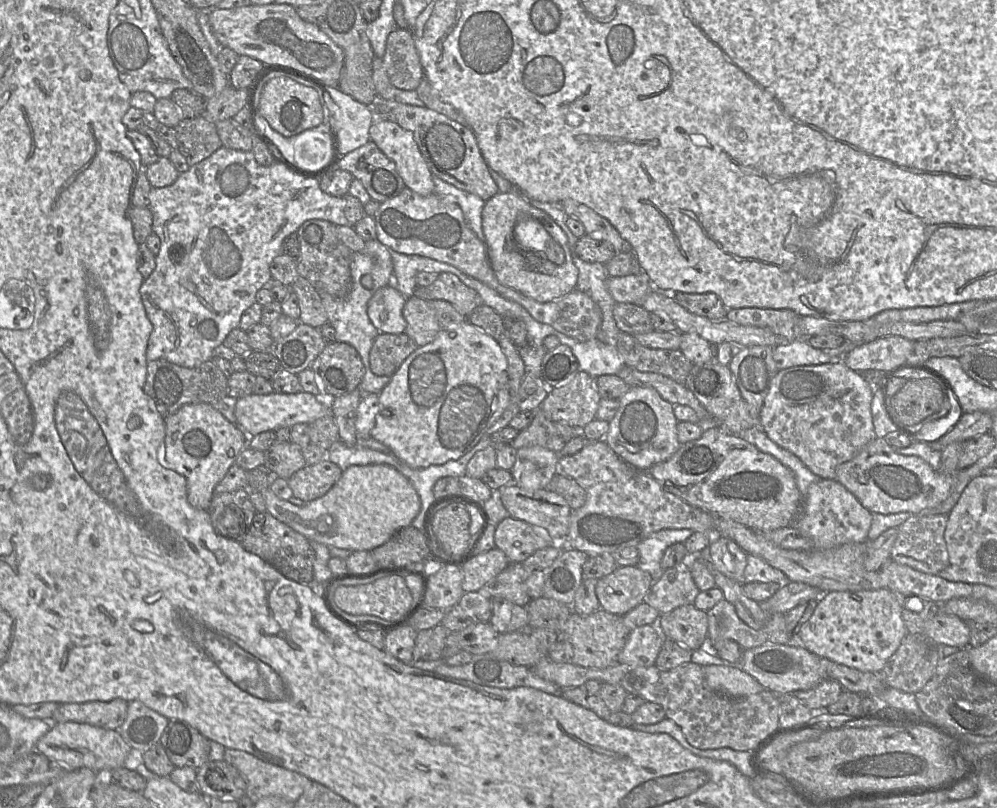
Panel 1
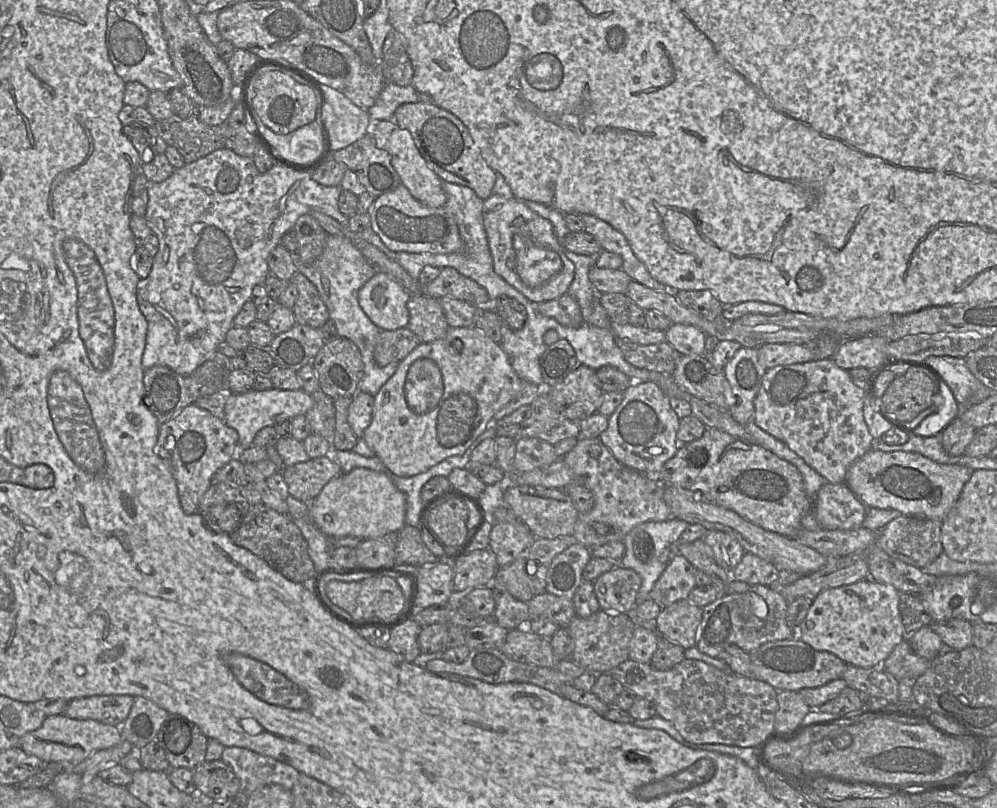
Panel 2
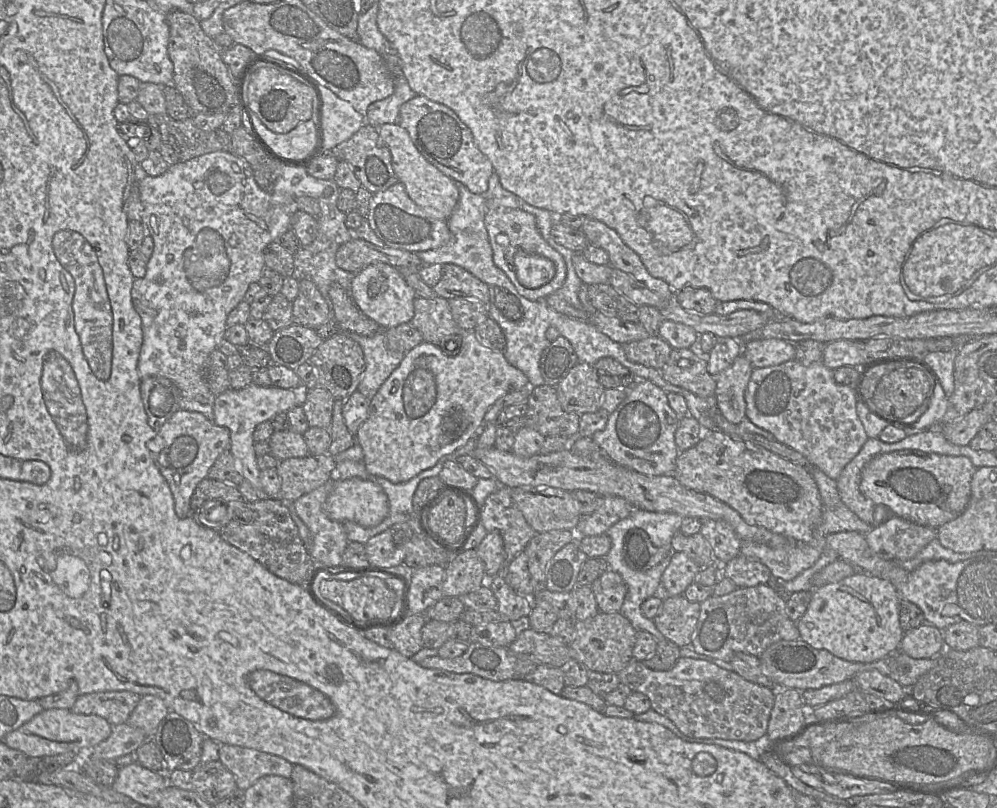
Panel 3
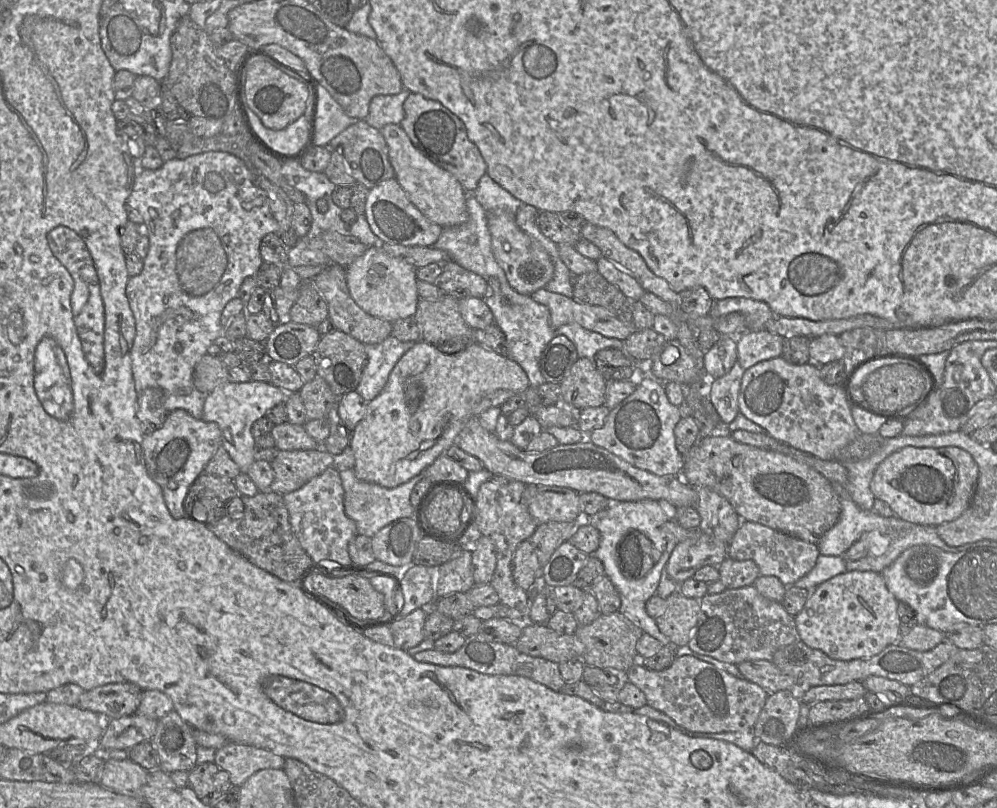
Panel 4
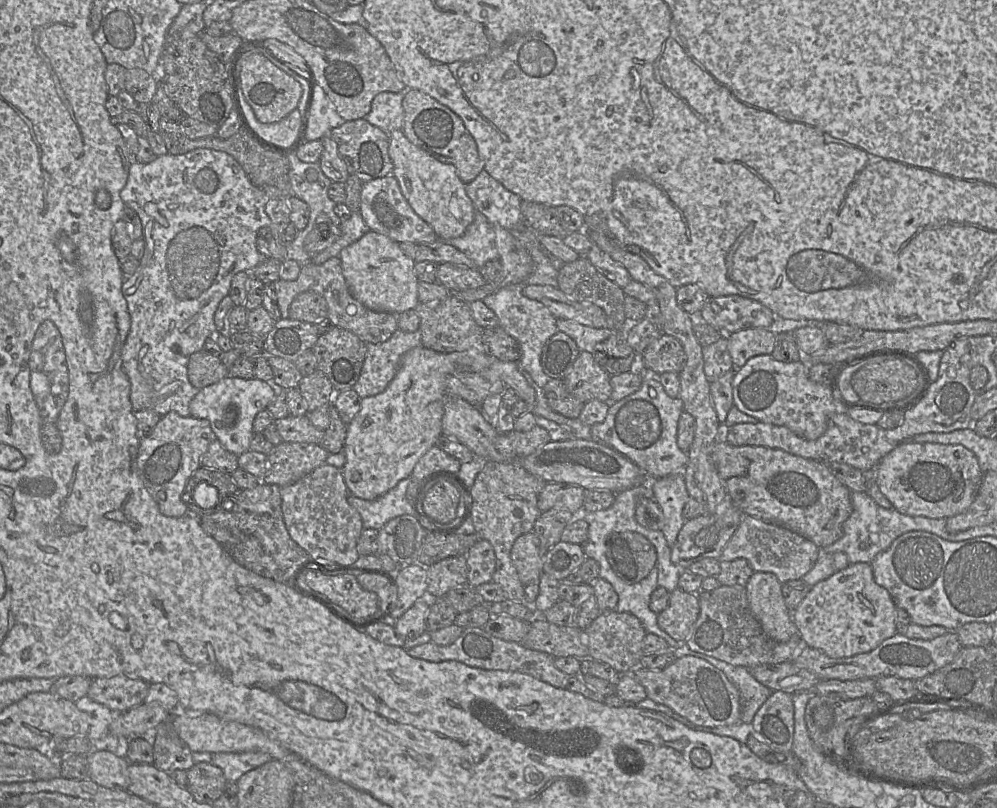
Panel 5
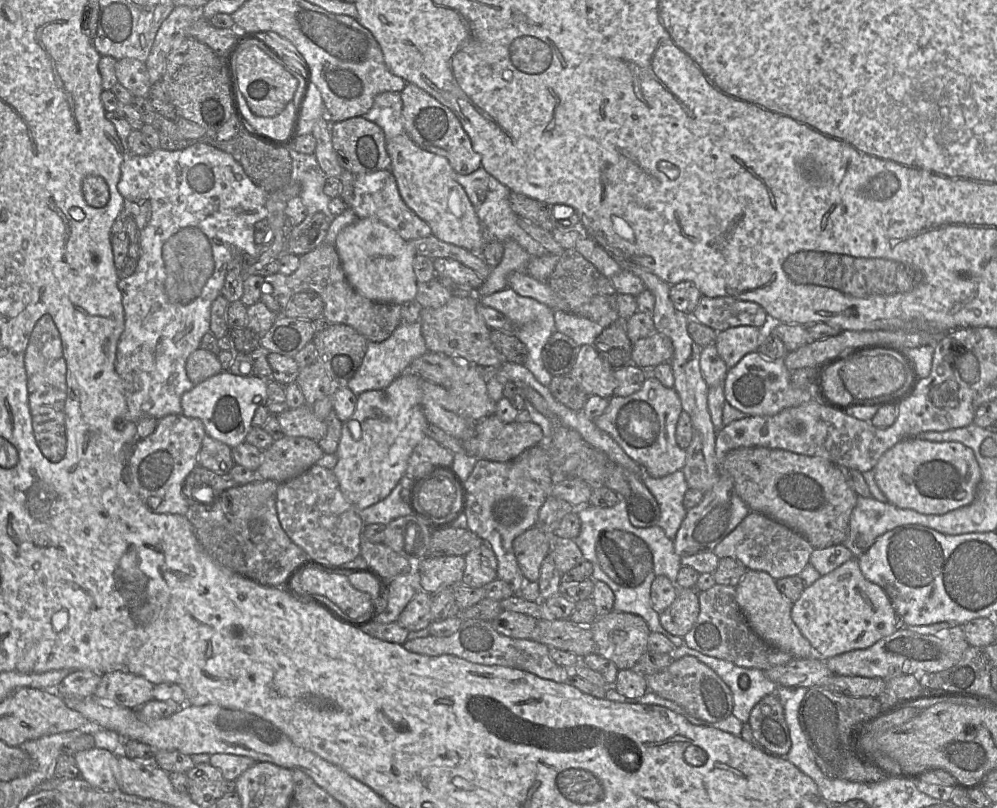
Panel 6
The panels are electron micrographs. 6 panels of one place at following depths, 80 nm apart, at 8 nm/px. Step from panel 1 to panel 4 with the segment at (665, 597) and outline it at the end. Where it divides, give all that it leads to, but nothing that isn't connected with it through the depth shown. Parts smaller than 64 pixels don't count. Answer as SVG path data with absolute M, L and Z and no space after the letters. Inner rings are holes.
M700 532L698 538L689 538L676 544L666 570L672 580L680 585L692 578L703 566L719 566L728 557L728 544L712 535Z

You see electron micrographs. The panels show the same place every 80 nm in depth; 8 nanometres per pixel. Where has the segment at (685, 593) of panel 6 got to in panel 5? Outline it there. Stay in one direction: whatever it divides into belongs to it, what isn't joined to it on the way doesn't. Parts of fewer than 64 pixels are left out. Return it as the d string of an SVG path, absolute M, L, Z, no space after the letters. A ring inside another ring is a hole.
M679 588L671 592L668 606L658 614L658 625L671 638L684 644L700 613L699 596Z

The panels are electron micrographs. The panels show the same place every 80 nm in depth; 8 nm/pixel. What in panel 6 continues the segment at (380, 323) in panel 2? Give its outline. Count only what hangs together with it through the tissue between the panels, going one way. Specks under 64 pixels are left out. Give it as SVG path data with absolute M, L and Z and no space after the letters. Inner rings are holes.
M377 218L357 219L343 228L336 237L335 248L348 282L360 295L387 304L402 305L415 300L418 281L413 262L416 253L411 243Z

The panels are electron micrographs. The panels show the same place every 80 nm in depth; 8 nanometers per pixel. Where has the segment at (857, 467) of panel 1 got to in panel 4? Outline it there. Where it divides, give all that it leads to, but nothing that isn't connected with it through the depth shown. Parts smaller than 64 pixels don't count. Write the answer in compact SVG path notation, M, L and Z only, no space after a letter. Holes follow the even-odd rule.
M904 447L876 468L870 488L899 518L920 525L939 526L961 516L969 507L980 469L973 457L957 447Z

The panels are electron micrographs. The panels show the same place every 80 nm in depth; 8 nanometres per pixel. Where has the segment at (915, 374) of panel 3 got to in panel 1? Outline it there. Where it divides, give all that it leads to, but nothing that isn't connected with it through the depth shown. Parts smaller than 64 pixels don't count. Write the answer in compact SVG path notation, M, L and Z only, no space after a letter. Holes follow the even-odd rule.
M934 375L934 378L908 380L895 395L885 398L885 407L897 426L909 427L935 414L944 398L944 381Z

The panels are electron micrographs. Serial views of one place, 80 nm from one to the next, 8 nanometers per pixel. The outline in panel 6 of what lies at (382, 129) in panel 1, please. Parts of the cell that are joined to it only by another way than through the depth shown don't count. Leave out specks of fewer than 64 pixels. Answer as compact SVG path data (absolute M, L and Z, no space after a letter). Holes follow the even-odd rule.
M406 134L389 139L386 150L391 160L390 172L401 198L428 224L432 235L471 252L480 252L486 244L486 232L465 190L455 180L455 171L449 161L420 148Z

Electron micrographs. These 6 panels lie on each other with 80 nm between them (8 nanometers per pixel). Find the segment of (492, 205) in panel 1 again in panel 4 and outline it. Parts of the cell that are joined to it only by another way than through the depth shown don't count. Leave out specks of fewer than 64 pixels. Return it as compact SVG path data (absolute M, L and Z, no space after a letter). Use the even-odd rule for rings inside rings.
M489 213L487 218L492 252L504 270L509 285L525 296L531 296L535 291L545 288L554 275L554 265L547 251L518 227L515 214Z

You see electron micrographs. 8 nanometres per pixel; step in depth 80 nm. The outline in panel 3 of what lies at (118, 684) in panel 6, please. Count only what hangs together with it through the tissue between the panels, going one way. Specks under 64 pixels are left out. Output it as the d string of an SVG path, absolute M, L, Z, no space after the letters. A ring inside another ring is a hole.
M103 691L79 695L70 709L76 714L98 715L112 726L126 723L141 696L130 691Z

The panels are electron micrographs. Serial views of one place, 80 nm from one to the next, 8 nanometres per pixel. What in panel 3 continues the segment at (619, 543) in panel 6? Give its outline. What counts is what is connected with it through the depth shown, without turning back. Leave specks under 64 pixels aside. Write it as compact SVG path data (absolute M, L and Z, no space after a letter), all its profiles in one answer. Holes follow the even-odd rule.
M635 528L625 536L623 558L632 570L646 571L659 564L668 555L672 555L672 546L656 547L644 530Z

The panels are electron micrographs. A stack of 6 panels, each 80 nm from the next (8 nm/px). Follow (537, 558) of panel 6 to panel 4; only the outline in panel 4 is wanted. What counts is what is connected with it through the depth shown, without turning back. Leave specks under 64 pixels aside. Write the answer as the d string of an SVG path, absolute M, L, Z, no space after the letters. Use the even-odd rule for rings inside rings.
M529 539L522 541L512 558L513 579L527 591L538 583L538 559Z

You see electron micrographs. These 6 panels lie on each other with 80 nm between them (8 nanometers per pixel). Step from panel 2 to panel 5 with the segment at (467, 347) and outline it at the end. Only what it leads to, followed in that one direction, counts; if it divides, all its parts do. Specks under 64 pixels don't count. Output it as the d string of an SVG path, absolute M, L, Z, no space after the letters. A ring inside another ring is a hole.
M423 345L415 347L404 354L397 373L387 388L382 393L362 398L359 412L347 424L343 447L346 462L342 474L349 494L361 499L373 500L395 487L402 479L411 476L418 460L436 445L442 435L446 378L454 372L476 372L489 381L501 381L507 387L514 389L520 399L530 406L530 410L535 402L536 393L523 376L519 362L501 361L490 353L475 348L462 352L440 353Z

